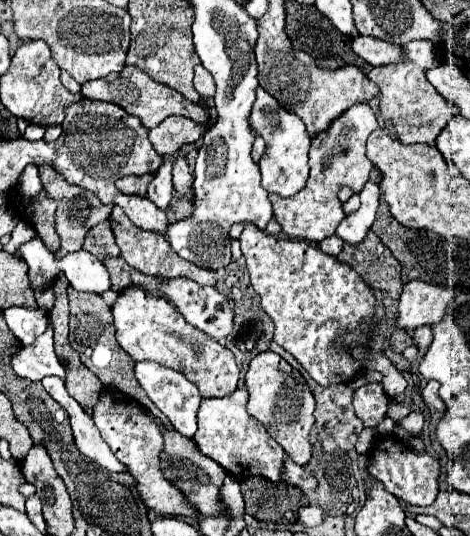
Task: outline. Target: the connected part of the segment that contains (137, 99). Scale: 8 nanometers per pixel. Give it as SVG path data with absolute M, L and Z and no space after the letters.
M125 65L121 73L111 73L107 77L101 77L101 79L95 79L95 81L87 81L81 85L81 93L83 97L87 99L99 99L99 101L109 101L109 103L115 103L119 107L123 107L129 115L135 115L141 119L141 123L151 129L155 125L159 125L165 117L169 115L183 115L183 117L189 117L197 123L203 123L203 121L209 121L209 113L197 105L197 103L191 103L187 101L185 97L181 97L175 89L171 87L165 87L163 83L157 83L153 81L147 73L143 73L141 69L135 69L135 67L129 67Z

